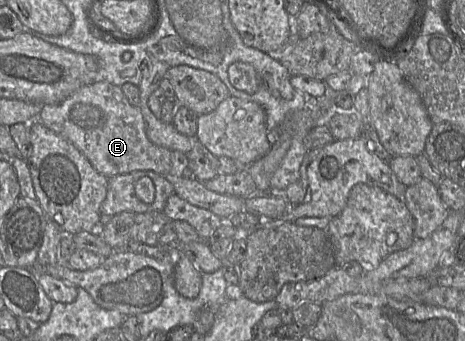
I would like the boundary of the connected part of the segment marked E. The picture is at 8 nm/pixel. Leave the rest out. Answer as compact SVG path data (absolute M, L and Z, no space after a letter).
M105 81L83 85L62 102L44 105L36 120L72 143L106 178L139 170L169 176L171 151L148 139L140 107L129 103L120 86Z

